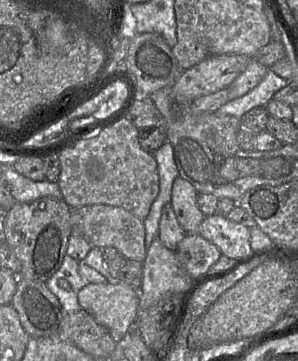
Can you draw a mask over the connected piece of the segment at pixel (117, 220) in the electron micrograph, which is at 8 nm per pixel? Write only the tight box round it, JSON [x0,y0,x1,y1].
[71,205,146,262]

